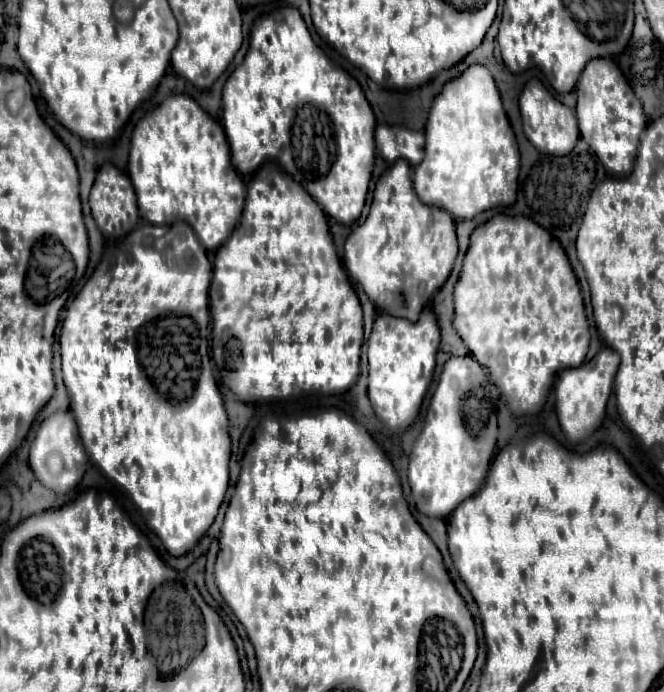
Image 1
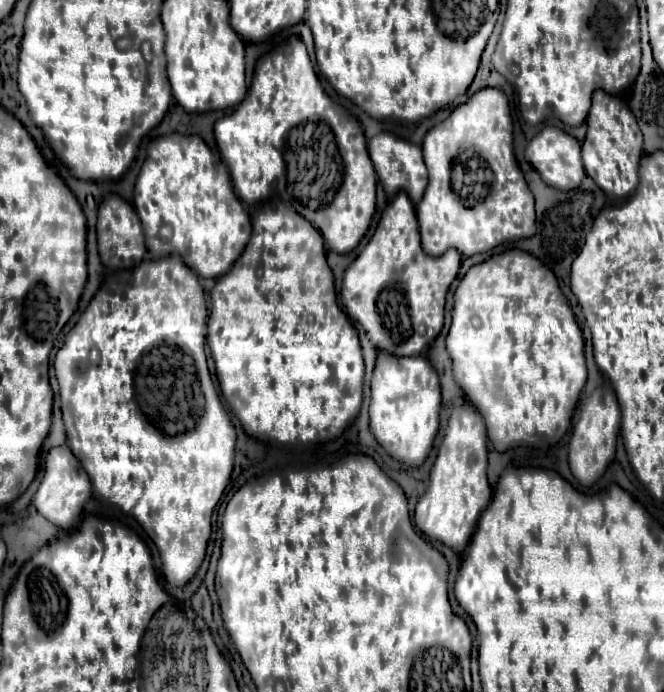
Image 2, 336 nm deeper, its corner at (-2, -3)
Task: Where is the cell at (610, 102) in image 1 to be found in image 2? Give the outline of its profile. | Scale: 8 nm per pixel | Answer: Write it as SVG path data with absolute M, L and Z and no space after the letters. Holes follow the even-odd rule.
M596 90L588 114L588 134L582 144L586 174L600 186L600 190L604 190L606 196L628 198L638 186L638 164L642 154L642 134L628 106L618 96Z

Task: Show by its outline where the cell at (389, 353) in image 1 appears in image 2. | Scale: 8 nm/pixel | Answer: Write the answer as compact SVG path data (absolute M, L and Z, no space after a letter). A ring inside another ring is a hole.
M378 352L372 376L370 432L394 460L412 468L424 464L440 428L441 406L438 374L426 356L392 358L392 354Z

